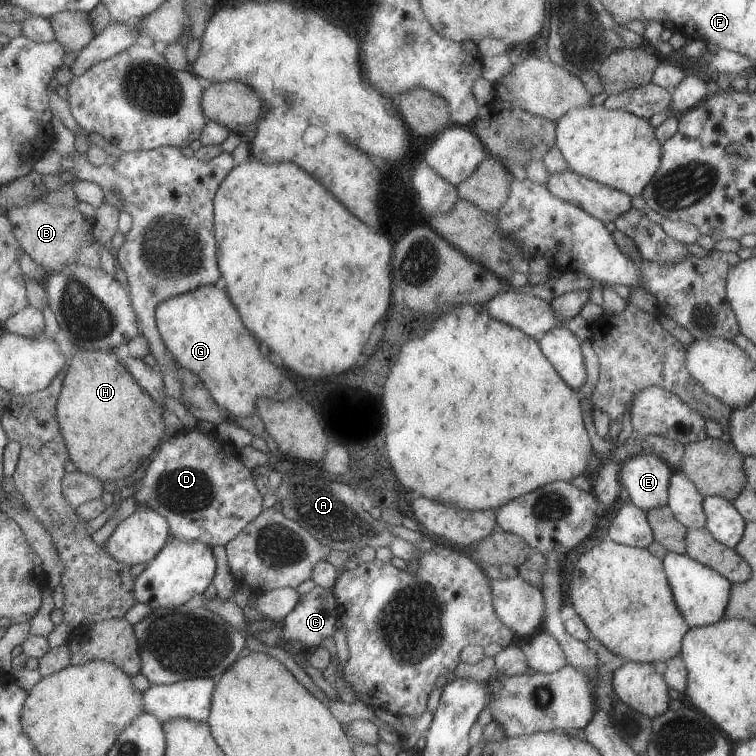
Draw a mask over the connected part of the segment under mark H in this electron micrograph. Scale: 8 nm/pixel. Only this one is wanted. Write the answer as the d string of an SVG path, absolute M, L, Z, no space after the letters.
M77 348L57 400L57 419L77 470L102 482L122 482L150 458L164 438L164 408L127 371L115 350Z

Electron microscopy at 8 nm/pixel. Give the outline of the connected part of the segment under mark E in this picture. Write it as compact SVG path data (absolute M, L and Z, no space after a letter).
M642 452L623 462L621 485L628 491L631 502L648 512L669 504L669 482L673 473L667 462Z

